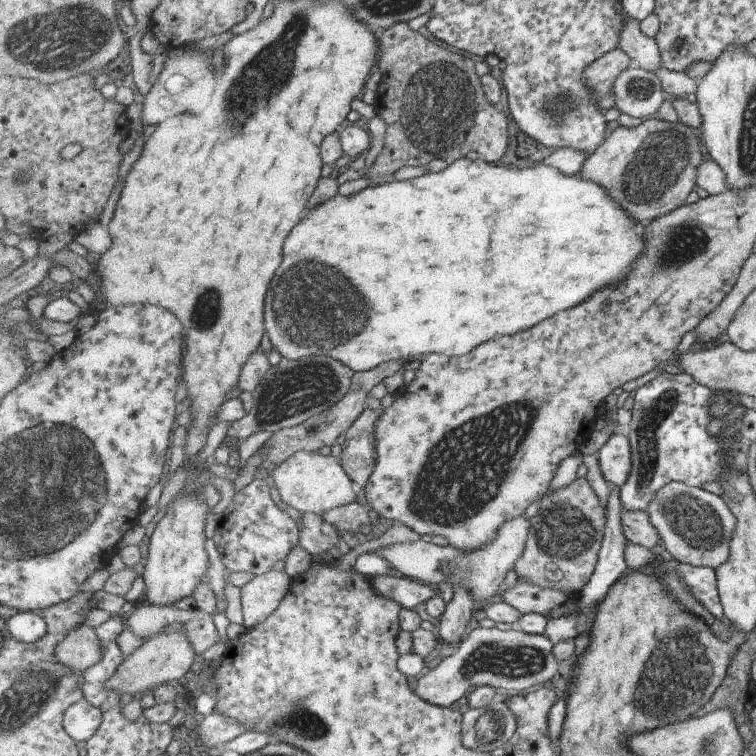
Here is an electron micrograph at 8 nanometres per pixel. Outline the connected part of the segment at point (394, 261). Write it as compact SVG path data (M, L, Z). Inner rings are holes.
M463 158L457 161L454 161L451 165L446 167L444 170L434 173L428 173L422 176L419 176L415 179L408 179L405 181L393 181L388 183L380 183L379 185L372 185L366 190L360 191L358 194L353 194L352 196L343 196L343 194L337 194L334 198L328 200L320 206L314 207L306 212L306 216L303 218L303 222L295 228L292 232L290 239L287 240L286 244L286 258L284 259L283 266L280 267L278 274L276 275L275 282L273 283L270 299L268 300L267 305L267 333L269 338L275 348L279 353L292 361L295 360L304 360L309 356L320 356L320 355L330 355L339 361L342 361L344 364L350 366L355 371L360 373L361 371L369 371L379 367L382 363L388 363L396 359L406 359L410 361L411 359L423 359L427 355L432 353L445 354L451 357L461 357L470 354L475 348L480 347L480 344L496 338L496 336L504 336L504 334L518 334L522 330L528 330L528 328L534 328L536 324L544 322L552 316L556 316L558 312L566 310L566 308L574 308L578 306L580 302L588 300L594 292L598 292L600 288L604 286L610 286L610 284L618 284L622 282L628 272L632 270L632 262L636 262L636 258L644 252L644 234L640 230L636 230L638 226L646 226L642 219L638 221L635 220L635 217L631 216L631 213L628 213L620 204L616 202L616 199L611 197L611 193L603 188L603 185L599 185L595 181L589 181L580 177L578 175L568 175L564 171L561 171L557 168L552 168L551 166L538 165L537 167L531 169L512 169L506 168L506 166L498 166L497 163L490 164L490 161L478 159L478 162L472 162L468 158Z

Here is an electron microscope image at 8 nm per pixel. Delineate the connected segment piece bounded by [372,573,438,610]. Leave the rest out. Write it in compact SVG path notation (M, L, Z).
M386 573L372 578L373 589L378 595L398 601L408 610L416 608L421 599L427 601L438 593L430 586L422 586L419 581L404 574Z

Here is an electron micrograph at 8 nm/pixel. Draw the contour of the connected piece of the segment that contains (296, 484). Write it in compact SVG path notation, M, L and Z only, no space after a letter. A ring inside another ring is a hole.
M319 452L299 453L283 465L267 470L266 475L279 490L282 500L302 513L322 515L332 509L346 507L347 504L355 503L362 492L340 458L324 456Z

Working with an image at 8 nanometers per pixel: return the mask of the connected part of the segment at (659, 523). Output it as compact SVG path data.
M672 481L659 490L648 512L654 526L659 528L664 536L666 532L670 532L670 536L680 536L680 542L684 539L684 544L678 542L678 552L684 554L676 554L680 563L715 569L729 559L729 540L733 533L735 516L721 496L702 487L691 487L682 481Z

